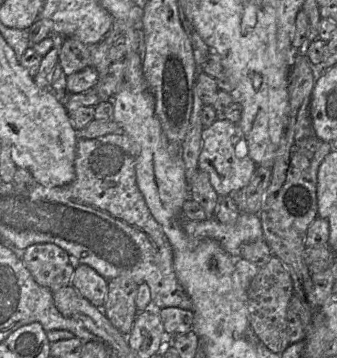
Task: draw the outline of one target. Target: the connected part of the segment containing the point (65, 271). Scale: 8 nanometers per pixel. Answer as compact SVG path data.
M52 243L29 246L22 251L21 259L34 280L54 292L71 285L75 268L70 255Z

